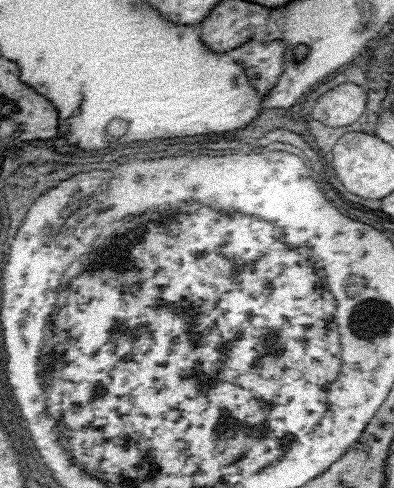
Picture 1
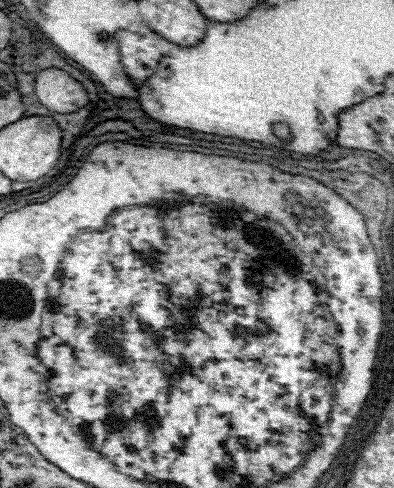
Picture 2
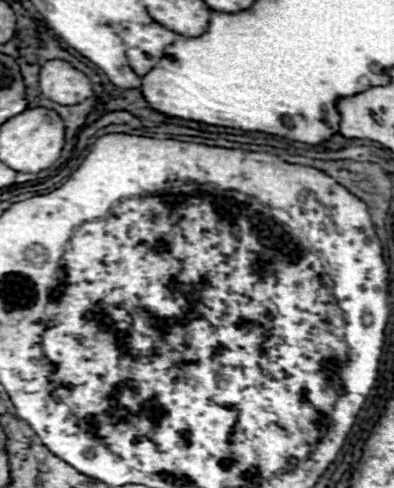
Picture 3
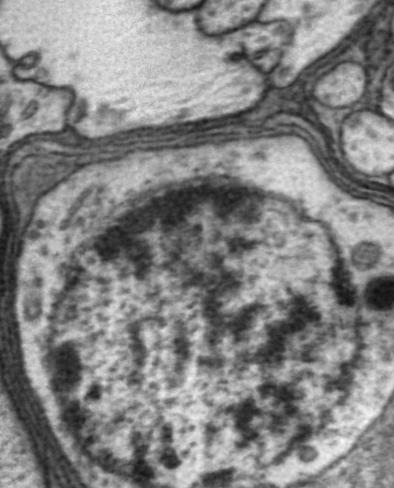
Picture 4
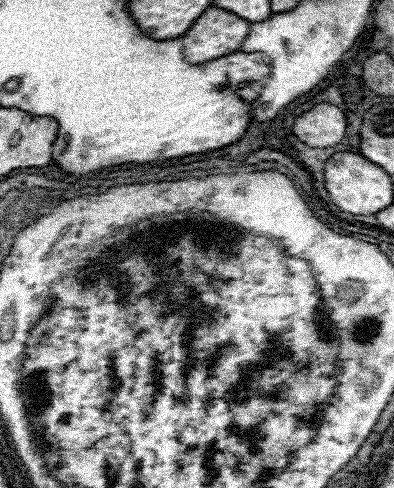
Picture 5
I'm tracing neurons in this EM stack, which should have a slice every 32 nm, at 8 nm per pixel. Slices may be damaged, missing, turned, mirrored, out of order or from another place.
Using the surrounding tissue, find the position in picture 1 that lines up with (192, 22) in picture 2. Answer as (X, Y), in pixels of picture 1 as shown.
(214, 28)

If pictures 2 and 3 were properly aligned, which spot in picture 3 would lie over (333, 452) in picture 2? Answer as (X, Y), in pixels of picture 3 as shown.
(338, 441)

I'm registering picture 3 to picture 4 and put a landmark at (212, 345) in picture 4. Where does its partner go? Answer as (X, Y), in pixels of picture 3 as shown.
(187, 347)

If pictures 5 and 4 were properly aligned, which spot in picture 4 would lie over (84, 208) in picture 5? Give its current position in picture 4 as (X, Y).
(102, 174)

